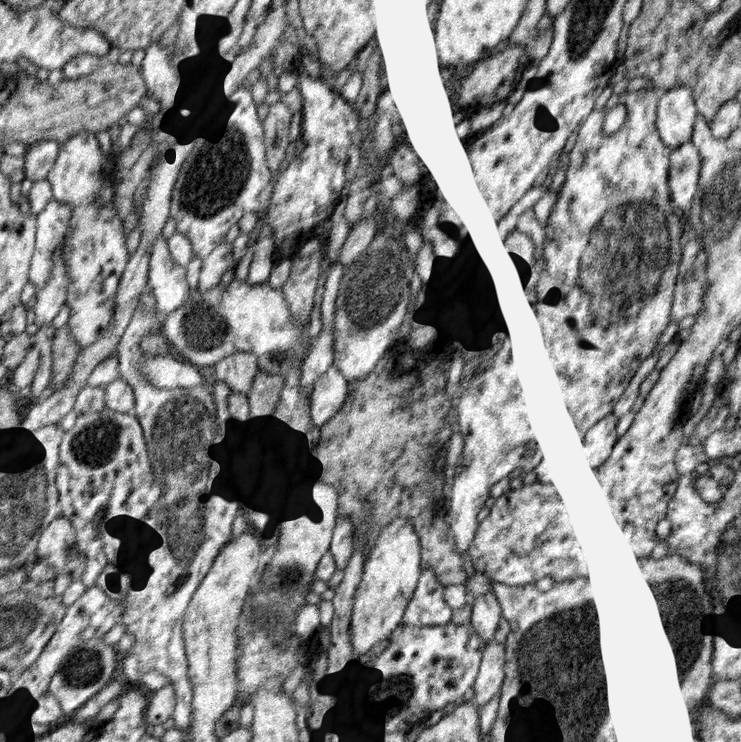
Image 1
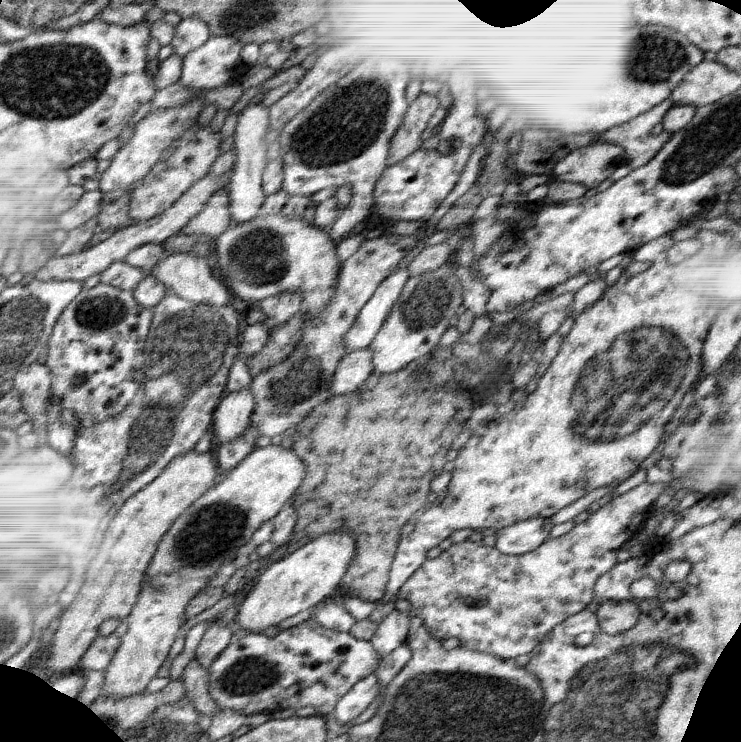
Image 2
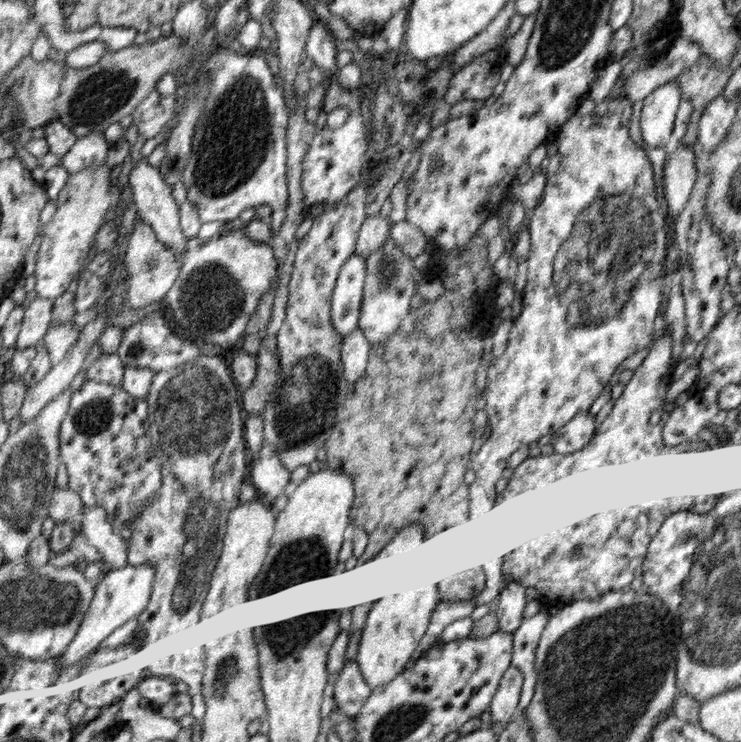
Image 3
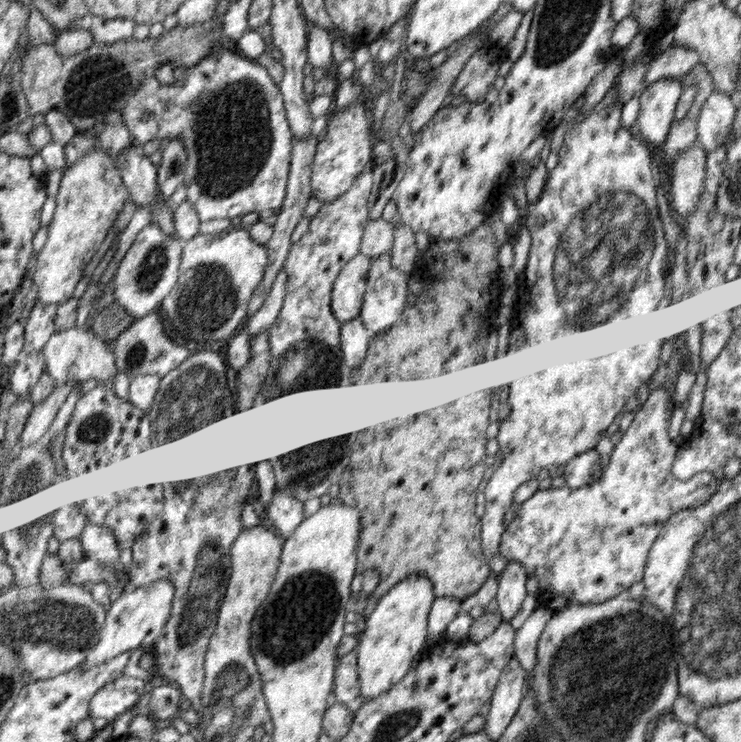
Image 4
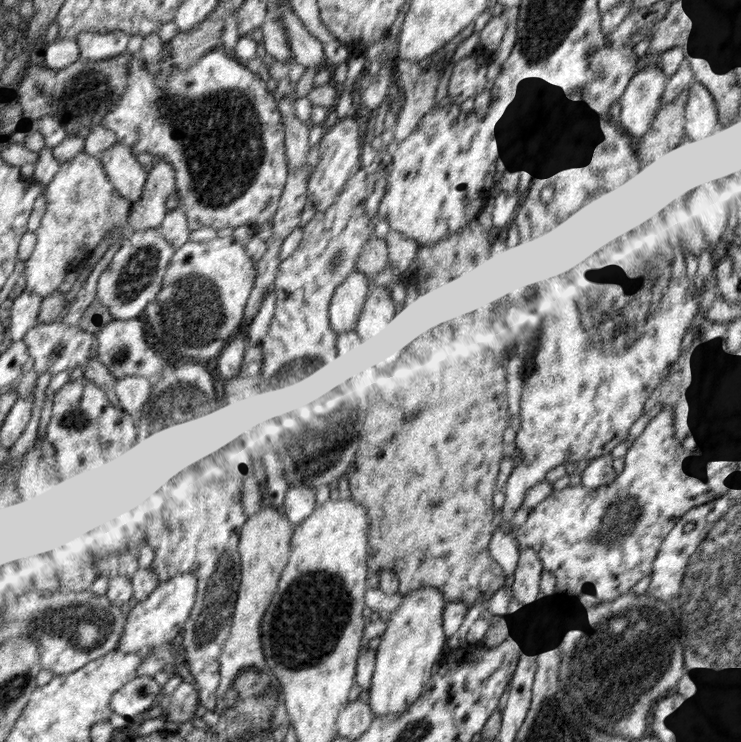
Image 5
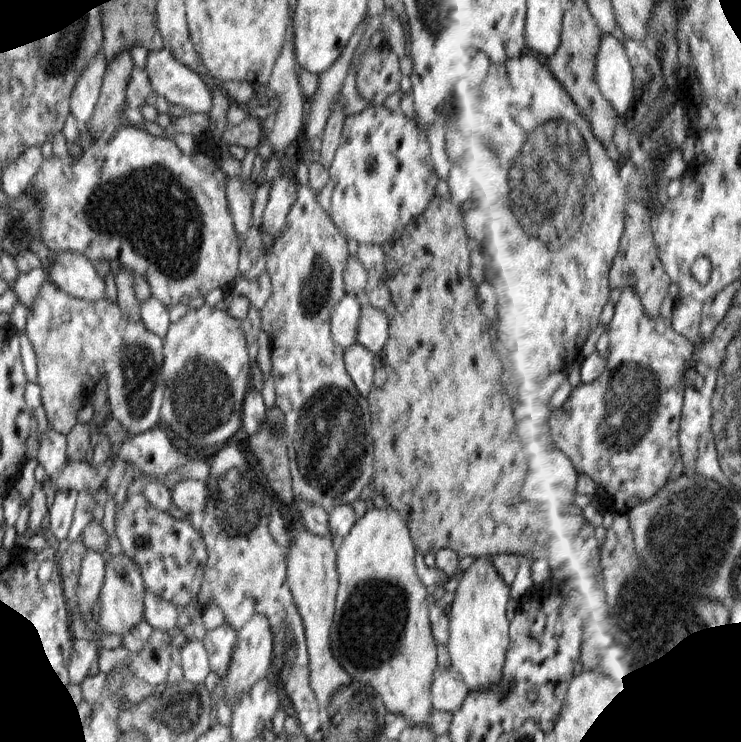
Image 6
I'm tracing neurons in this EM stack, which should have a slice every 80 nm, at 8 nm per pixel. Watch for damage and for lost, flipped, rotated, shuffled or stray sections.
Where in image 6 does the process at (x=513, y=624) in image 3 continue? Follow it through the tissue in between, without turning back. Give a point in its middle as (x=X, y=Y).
(x=563, y=478)

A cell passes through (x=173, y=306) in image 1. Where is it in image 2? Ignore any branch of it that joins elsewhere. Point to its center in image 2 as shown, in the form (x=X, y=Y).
(x=247, y=191)

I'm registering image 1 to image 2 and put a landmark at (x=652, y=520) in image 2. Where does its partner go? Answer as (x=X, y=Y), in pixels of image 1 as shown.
(x=701, y=376)

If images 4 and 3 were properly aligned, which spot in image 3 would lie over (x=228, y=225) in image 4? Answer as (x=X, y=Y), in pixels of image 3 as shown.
(x=228, y=224)

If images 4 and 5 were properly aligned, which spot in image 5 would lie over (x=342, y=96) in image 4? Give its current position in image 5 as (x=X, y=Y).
(x=334, y=105)

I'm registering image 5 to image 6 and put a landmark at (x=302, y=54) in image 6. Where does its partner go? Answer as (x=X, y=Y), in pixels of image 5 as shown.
(x=409, y=35)

